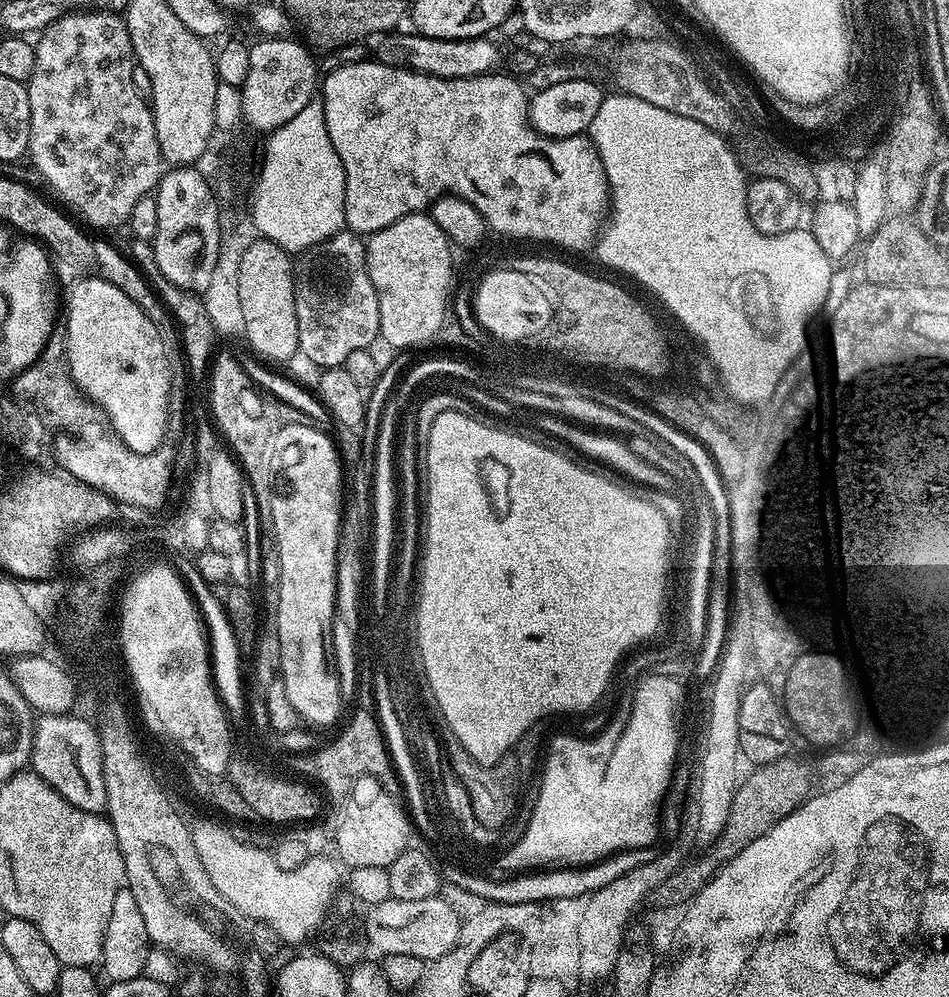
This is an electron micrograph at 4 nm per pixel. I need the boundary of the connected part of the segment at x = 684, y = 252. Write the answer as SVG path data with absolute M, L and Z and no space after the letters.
M627 94L619 95L605 95L602 106L598 106L598 114L594 114L594 122L587 131L606 170L610 189L610 219L595 245L594 252L600 255L600 260L606 267L617 268L618 271L633 276L638 283L645 284L661 300L665 309L675 309L676 313L683 317L684 323L688 324L692 331L699 333L704 343L708 344L708 349L712 351L727 383L734 389L734 395L743 400L764 399L772 389L776 370L783 367L788 356L799 348L807 315L824 308L823 304L828 300L828 291L832 288L833 261L823 253L822 248L815 241L814 234L807 227L801 226L786 234L767 236L752 225L746 210L746 194L748 193L746 176L744 173L738 173L737 167L733 165L731 157L728 156L728 152L724 150L720 141L716 140L711 132L704 131L699 122L694 122L694 118L682 118L682 114L670 114L670 111L659 109L658 106L650 105L640 98Z

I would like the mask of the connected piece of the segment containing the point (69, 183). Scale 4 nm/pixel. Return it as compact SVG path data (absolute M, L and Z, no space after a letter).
M78 11L70 12L54 21L52 25L43 30L42 35L35 41L34 55L36 65L32 71L32 76L27 80L26 85L30 102L30 124L29 124L29 144L27 155L32 156L31 167L40 173L41 181L49 184L70 207L81 221L85 220L88 224L93 224L96 228L116 228L127 225L130 218L130 210L134 210L134 205L138 198L155 193L157 184L160 183L162 175L162 157L158 146L158 134L154 126L152 109L149 101L145 98L142 91L134 86L132 55L132 43L128 27L125 26L123 19L111 11Z

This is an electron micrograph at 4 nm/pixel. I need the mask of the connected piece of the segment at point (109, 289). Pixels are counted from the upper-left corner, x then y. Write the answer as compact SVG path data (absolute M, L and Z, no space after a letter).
M95 278L83 279L71 285L69 294L66 296L66 312L68 308L68 328L66 327L66 366L72 372L74 382L85 396L92 401L93 404L99 405L104 409L105 415L112 423L112 428L116 435L122 438L122 442L130 450L134 450L138 454L150 454L154 450L158 450L161 444L165 443L166 437L169 435L168 418L170 409L168 406L168 395L170 394L170 370L166 362L166 354L162 350L162 338L158 329L154 326L154 322L150 322L150 318L143 310L136 305L130 298L126 298L126 294L122 294L122 290L118 290L118 286L110 286L110 282L98 280Z

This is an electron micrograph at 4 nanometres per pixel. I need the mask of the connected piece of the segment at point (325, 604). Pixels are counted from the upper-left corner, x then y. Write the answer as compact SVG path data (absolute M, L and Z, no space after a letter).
M311 423L302 426L286 426L279 431L279 435L274 438L271 445L272 457L270 457L270 467L274 479L276 480L272 486L272 499L270 502L270 510L267 515L272 519L271 531L278 532L324 532L328 528L328 536L280 536L275 537L275 546L277 556L280 559L280 585L278 590L278 606L276 618L276 635L280 643L281 650L281 676L285 682L286 698L290 700L294 710L297 711L299 719L304 724L317 724L318 727L324 728L327 724L332 724L340 716L340 707L342 701L340 699L340 677L336 675L334 667L334 653L332 651L332 619L335 617L336 608L336 551L339 546L339 536L342 521L340 514L340 487L343 486L344 480L340 477L340 462L342 462L341 453L338 451L337 445L332 445L332 440L326 433L322 432L319 427L313 426Z

